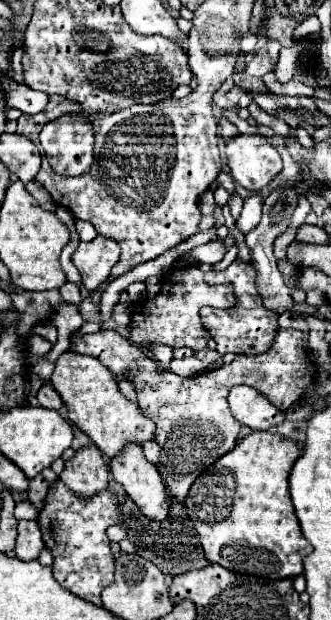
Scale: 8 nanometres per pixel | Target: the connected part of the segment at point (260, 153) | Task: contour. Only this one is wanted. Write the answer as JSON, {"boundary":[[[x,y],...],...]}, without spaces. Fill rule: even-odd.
{"boundary":[[[260,133],[234,137],[226,143],[226,157],[232,177],[252,193],[264,189],[282,171],[276,147],[268,145]]]}

